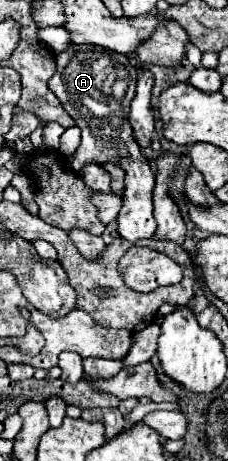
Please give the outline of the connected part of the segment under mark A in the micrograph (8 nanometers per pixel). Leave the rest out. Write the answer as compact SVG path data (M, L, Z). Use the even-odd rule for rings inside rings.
M71 45L63 53L55 55L55 75L49 81L49 89L57 95L63 109L75 119L81 129L81 145L75 151L77 157L119 157L117 165L127 173L123 191L123 209L117 215L117 233L127 241L149 239L155 235L157 223L153 219L151 193L155 187L155 173L151 163L141 155L139 145L133 139L127 113L131 99L135 97L137 69L125 55L97 49L93 45Z

